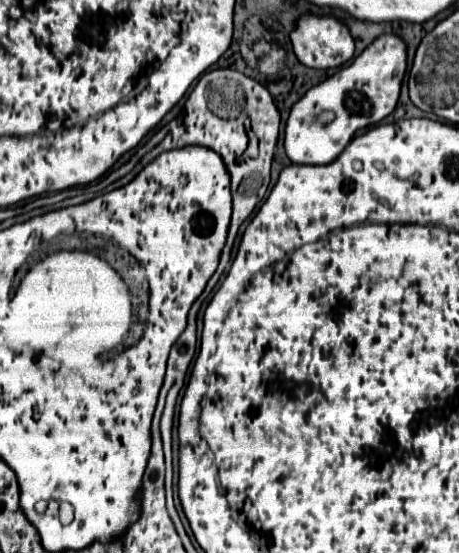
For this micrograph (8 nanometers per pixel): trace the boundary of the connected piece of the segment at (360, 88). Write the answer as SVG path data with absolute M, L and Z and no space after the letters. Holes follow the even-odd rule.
M380 35L350 65L342 67L332 77L306 91L306 95L298 103L294 103L290 117L286 121L284 147L290 161L310 165L328 165L330 161L334 161L350 143L356 131L380 123L394 111L404 71L406 71L404 41L396 35ZM326 109L334 111L334 121L326 127L316 125L314 117Z

